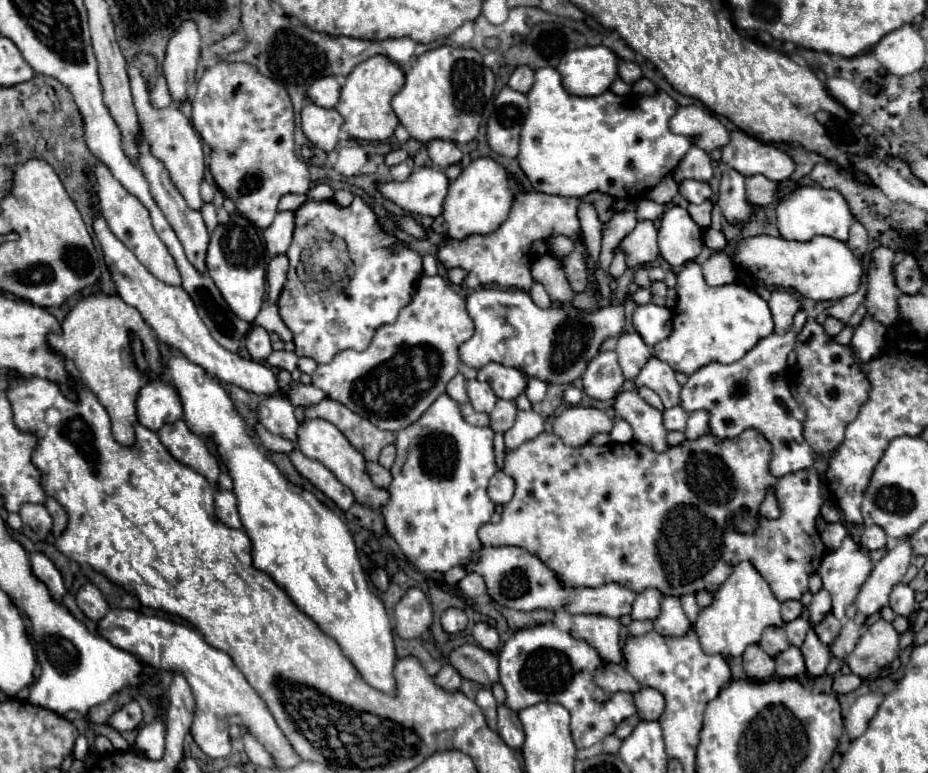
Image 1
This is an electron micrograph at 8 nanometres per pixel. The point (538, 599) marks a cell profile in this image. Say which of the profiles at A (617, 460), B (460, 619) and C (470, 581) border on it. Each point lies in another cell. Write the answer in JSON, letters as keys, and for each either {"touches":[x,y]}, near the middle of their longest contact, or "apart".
{"A":{"touches":[555,573]},"B":"apart","C":{"touches":[482,578]}}

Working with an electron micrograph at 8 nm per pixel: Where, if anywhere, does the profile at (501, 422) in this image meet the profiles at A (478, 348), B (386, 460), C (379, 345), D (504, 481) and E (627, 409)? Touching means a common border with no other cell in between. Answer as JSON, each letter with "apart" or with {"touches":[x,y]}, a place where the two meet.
{"A":"apart","B":"apart","C":"apart","D":"apart","E":"apart"}

